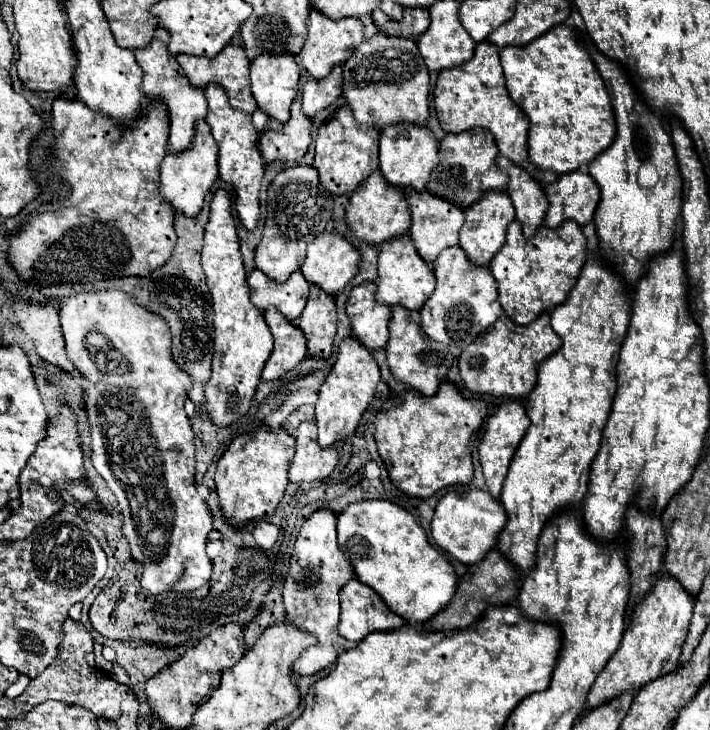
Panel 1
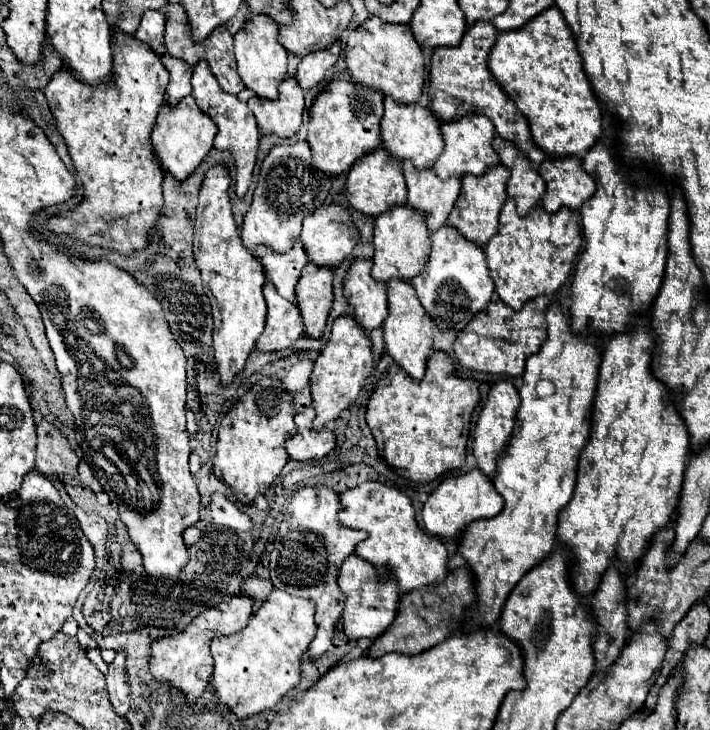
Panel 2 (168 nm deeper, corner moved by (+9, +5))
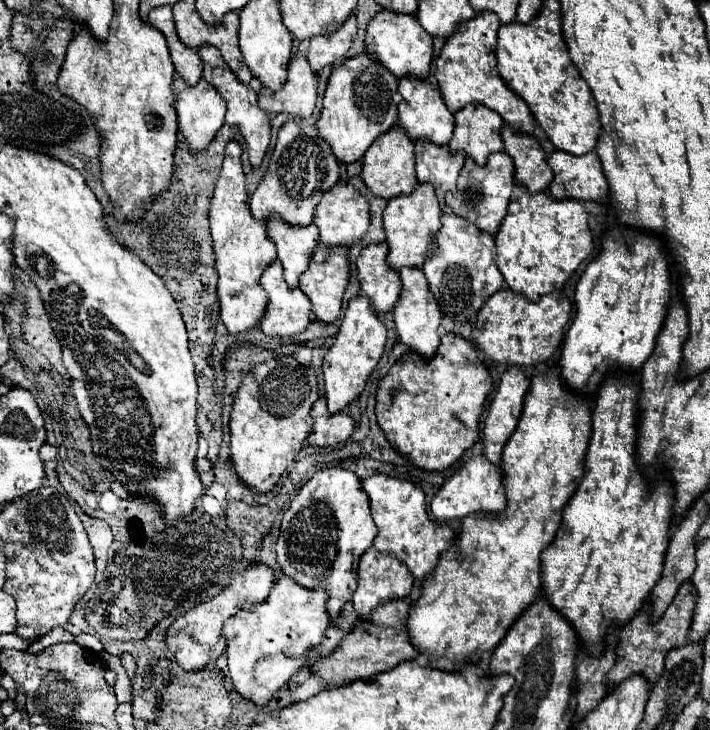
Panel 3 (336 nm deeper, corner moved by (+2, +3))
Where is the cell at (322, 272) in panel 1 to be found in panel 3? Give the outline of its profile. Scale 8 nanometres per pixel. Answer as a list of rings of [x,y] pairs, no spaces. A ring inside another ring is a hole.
[[[337,182],[329,192],[323,194],[315,210],[315,222],[321,232],[321,244],[325,246],[351,246],[361,240],[369,228],[369,202],[367,198],[353,188],[351,184]]]

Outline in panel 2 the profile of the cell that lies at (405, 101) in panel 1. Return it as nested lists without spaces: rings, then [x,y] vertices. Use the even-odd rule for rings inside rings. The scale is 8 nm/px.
[[[370,16],[364,24],[350,32],[346,42],[346,70],[360,86],[392,96],[404,104],[412,104],[420,98],[424,86],[424,58],[408,26],[386,24],[376,16]]]

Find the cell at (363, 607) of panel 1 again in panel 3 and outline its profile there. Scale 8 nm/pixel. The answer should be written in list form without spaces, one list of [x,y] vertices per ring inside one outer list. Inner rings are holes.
[[[371,546],[361,556],[361,562],[359,562],[359,584],[357,584],[357,590],[351,596],[351,602],[353,602],[355,610],[359,612],[359,616],[367,618],[377,604],[385,604],[389,600],[399,600],[399,598],[409,596],[409,592],[413,588],[413,580],[415,580],[413,574],[409,574],[409,568],[405,568],[399,558],[395,558],[393,554],[379,552],[377,548]]]

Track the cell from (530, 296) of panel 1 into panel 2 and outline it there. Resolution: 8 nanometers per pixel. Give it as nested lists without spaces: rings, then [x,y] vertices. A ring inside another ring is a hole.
[[[508,198],[500,212],[498,234],[492,236],[490,242],[484,246],[488,270],[496,284],[496,294],[512,310],[520,310],[534,296],[552,298],[568,280],[580,246],[580,224],[574,218],[572,210],[560,208],[560,212],[548,214],[542,212],[540,206],[534,206],[534,210],[520,218],[516,214],[514,200]]]

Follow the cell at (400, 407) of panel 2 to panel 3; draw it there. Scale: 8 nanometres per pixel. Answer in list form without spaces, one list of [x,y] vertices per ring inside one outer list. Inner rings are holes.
[[[447,332],[441,338],[439,350],[427,362],[415,352],[407,352],[393,364],[389,374],[379,382],[375,414],[385,436],[395,440],[399,454],[407,456],[415,466],[423,470],[447,470],[463,456],[467,448],[479,440],[479,418],[491,390],[493,378],[479,360],[477,348],[459,334]]]

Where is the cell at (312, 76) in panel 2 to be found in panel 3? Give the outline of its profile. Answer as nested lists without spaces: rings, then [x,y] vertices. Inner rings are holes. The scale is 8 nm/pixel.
[[[351,14],[333,34],[311,38],[311,46],[307,54],[311,68],[319,72],[323,66],[339,62],[351,48],[355,36],[357,36],[357,20],[355,14]]]

